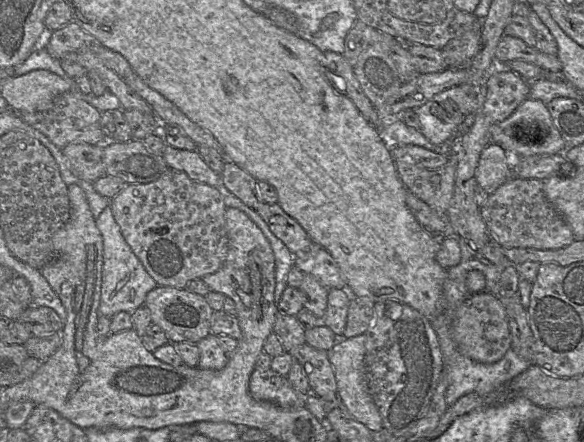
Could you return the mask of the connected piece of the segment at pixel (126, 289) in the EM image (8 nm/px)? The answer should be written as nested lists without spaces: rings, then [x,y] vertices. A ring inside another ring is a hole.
[[[107,206],[96,219],[103,242],[103,268],[98,316],[111,318],[118,312],[132,314],[143,306],[146,295],[157,287],[155,280],[147,273],[144,266],[125,241],[120,227],[113,217],[110,206]]]

